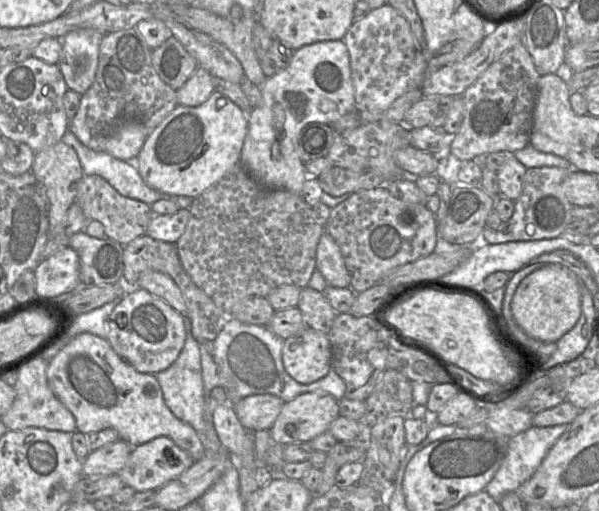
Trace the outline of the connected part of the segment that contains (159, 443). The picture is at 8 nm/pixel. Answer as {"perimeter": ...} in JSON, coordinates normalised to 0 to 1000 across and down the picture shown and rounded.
{"perimeter":[[[269,853],[222,875],[209,914],[197,924],[197,930],[210,951],[222,953],[227,963],[262,959],[302,930],[324,904],[321,894],[284,857]]]}

